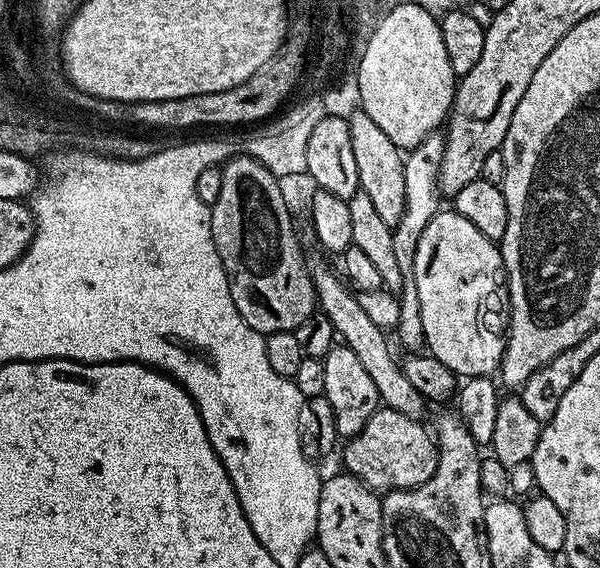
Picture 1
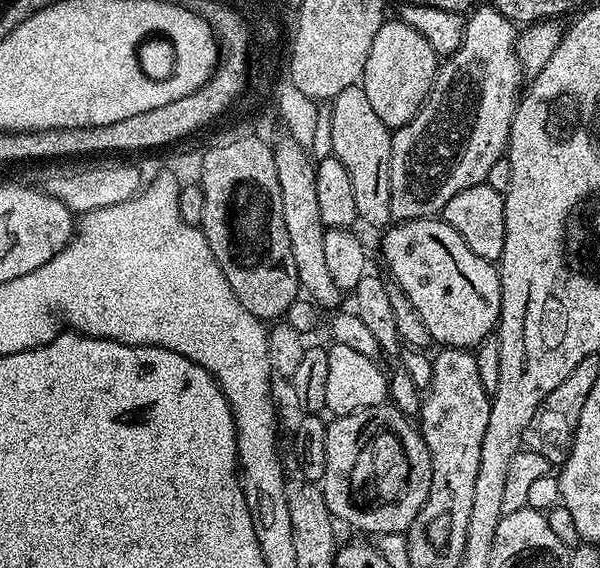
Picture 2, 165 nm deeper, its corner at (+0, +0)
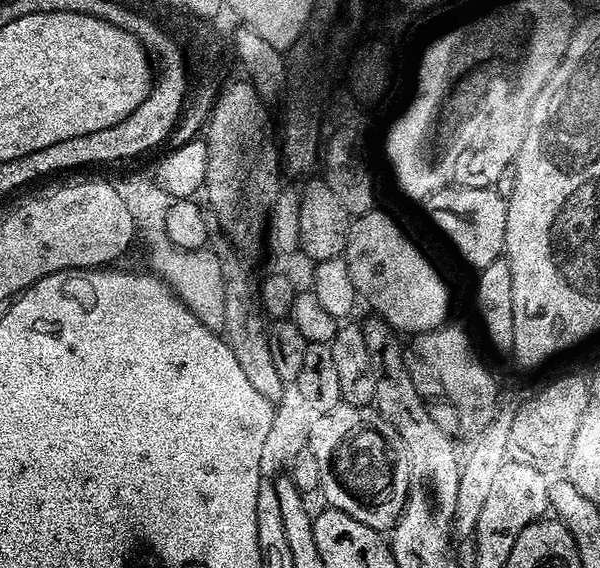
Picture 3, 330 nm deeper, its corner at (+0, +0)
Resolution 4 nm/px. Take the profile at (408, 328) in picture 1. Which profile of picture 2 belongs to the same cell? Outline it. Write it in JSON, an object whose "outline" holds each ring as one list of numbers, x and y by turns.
{"outline":[[494,7,478,8,465,19,458,50,437,67,423,106,410,122,392,132,393,221,427,220,443,213,454,194,485,183,490,166,505,155,512,119,522,95,520,57,515,49,518,28]]}

